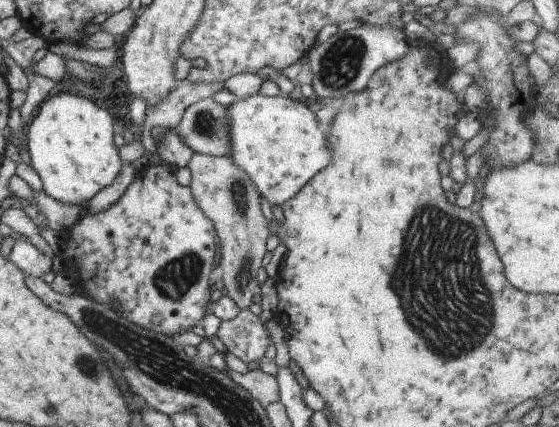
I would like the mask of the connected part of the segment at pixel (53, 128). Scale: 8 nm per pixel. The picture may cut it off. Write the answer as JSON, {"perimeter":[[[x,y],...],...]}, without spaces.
{"perimeter":[[[63,91],[47,97],[41,102],[33,121],[27,127],[26,145],[30,167],[41,181],[42,191],[57,203],[85,205],[97,192],[108,187],[119,174],[123,162],[119,158],[118,149],[113,143],[112,121],[115,115],[94,105],[85,97],[77,97],[73,93]]]}

